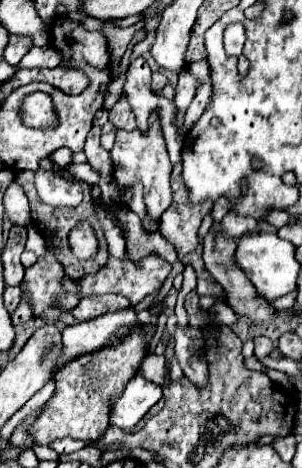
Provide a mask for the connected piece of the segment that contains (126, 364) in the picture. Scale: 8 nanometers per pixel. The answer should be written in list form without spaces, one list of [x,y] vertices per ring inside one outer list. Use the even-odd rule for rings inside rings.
[[[137,325],[135,331],[123,339],[123,343],[117,343],[115,347],[101,347],[91,355],[79,355],[79,359],[73,359],[67,363],[67,367],[61,367],[55,375],[55,395],[47,401],[41,415],[27,429],[27,433],[33,437],[33,443],[51,445],[63,437],[79,441],[99,439],[111,425],[111,403],[119,393],[123,393],[129,379],[137,375],[137,367],[147,357],[153,335],[153,325]]]

